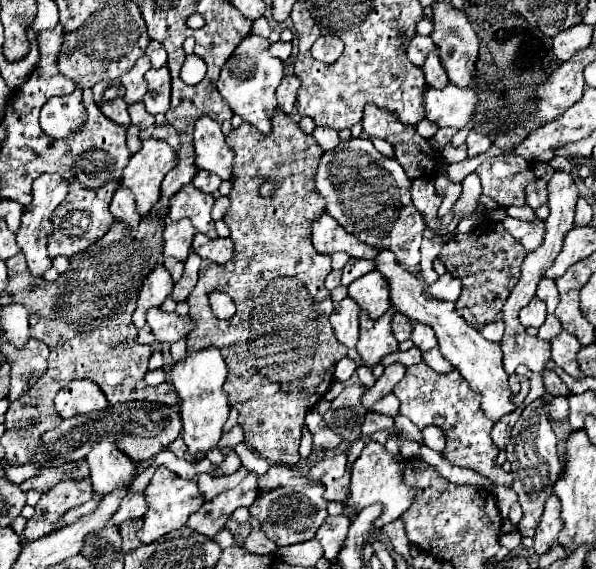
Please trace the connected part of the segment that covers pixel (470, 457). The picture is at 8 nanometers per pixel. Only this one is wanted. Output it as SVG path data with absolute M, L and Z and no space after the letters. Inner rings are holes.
M425 362L409 366L403 380L393 388L393 394L399 398L399 414L407 416L417 428L439 426L445 432L447 444L443 458L461 468L471 468L481 476L489 478L493 486L513 486L513 474L497 466L497 446L491 440L493 420L489 420L481 410L481 394L467 386L467 380L453 370L451 374L437 374Z

